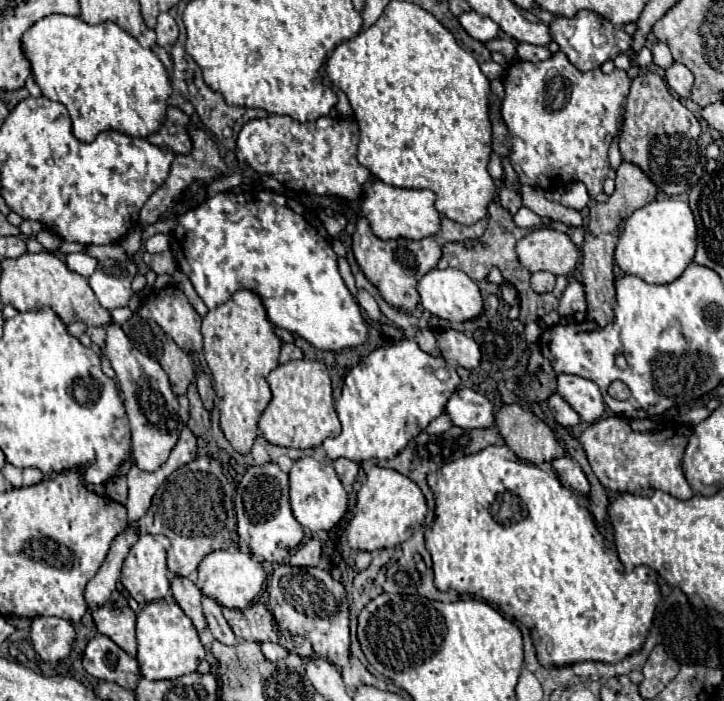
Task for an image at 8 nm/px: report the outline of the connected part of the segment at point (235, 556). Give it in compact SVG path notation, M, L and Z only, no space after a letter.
M223 548L223 550L215 550L211 554L207 554L199 568L197 568L197 588L201 590L203 596L213 598L217 604L227 606L227 608L245 608L249 606L255 596L263 590L265 586L265 572L263 566L253 560L251 552L239 550L239 548Z

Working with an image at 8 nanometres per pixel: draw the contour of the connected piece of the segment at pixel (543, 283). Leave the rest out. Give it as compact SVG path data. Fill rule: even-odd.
M535 272L531 276L531 286L539 294L553 292L553 288L555 288L555 276L551 272Z

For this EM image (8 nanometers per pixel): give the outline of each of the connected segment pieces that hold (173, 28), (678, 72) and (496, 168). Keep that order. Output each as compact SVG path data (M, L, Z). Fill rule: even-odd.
M163 12L159 16L155 32L157 32L157 44L163 46L163 48L165 46L173 46L177 42L177 38L179 38L179 28L177 28L175 20L167 12Z
M675 62L669 70L665 70L665 80L669 84L671 90L675 90L681 98L689 98L691 96L691 88L693 88L693 74L689 68L685 68L683 64Z
M492 152L490 156L488 171L493 179L502 179L504 174L501 158L494 152Z

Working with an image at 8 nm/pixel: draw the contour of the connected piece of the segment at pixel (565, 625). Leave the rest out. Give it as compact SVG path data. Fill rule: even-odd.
M487 446L485 450L481 450L481 452L477 452L477 454L469 454L469 456L463 456L463 458L459 458L459 460L453 460L453 462L449 462L449 464L445 464L439 472L431 473L427 476L428 485L431 486L431 490L433 490L433 494L435 494L435 504L437 504L437 508L434 510L435 518L432 525L425 532L425 546L432 558L432 569L434 573L434 584L441 590L441 592L447 592L449 588L453 588L453 590L457 590L459 594L473 594L473 596L477 596L477 598L483 598L485 602L493 602L493 604L497 604L507 616L511 616L511 618L515 618L515 620L519 620L521 624L525 624L529 630L531 630L531 636L533 636L533 644L535 644L535 648L537 648L537 656L541 656L541 664L547 668L547 666L569 666L569 664L577 664L577 662L587 662L587 660L593 660L593 662L605 662L605 664L615 664L615 662L619 662L619 660L623 660L623 658L627 658L631 652L635 652L635 650L639 650L641 648L641 644L645 642L645 638L649 636L649 628L651 628L651 624L653 624L653 616L655 616L656 608L659 604L659 586L657 586L657 574L655 574L655 570L651 570L649 566L637 566L637 568L633 568L633 570L627 570L625 566L623 566L623 562L619 560L619 556L617 556L617 550L615 550L615 544L613 542L609 542L599 530L597 530L597 526L595 526L595 520L593 520L593 516L591 516L591 512L587 510L587 508L583 508L583 506L579 506L579 498L577 498L577 494L573 492L573 490L569 490L569 488L565 488L561 482L559 482L559 476L557 476L557 472L551 468L551 464L549 462L541 462L541 464L531 464L531 462L525 462L525 460L515 460L517 456L507 448L507 446Z

